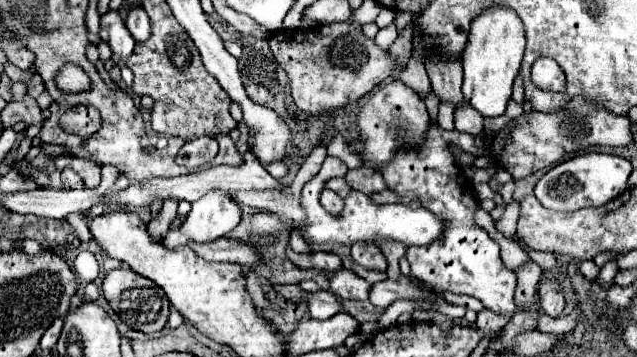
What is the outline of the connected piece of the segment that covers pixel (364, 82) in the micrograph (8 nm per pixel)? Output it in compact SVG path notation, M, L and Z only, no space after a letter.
M348 21L316 29L276 31L270 37L270 49L278 65L288 73L294 103L310 115L358 101L396 69L392 55L380 49L374 39L364 37L362 27L354 27Z

